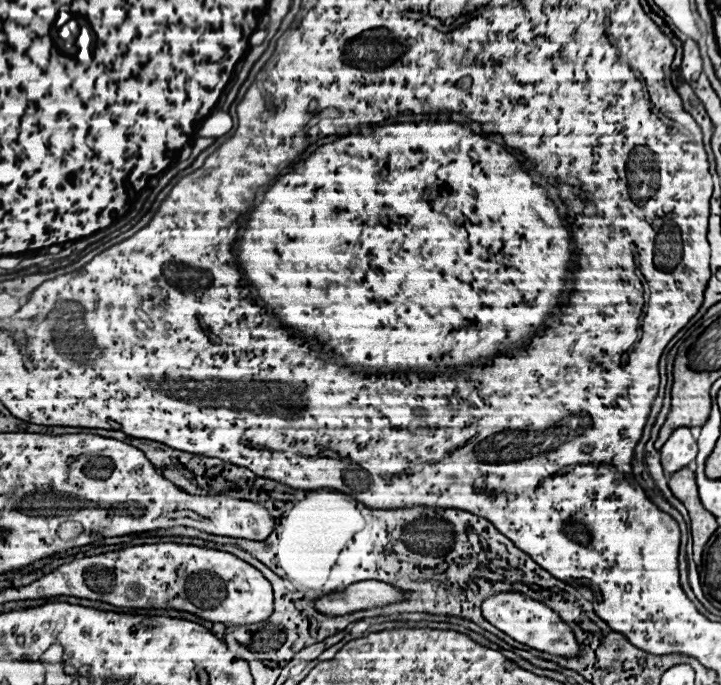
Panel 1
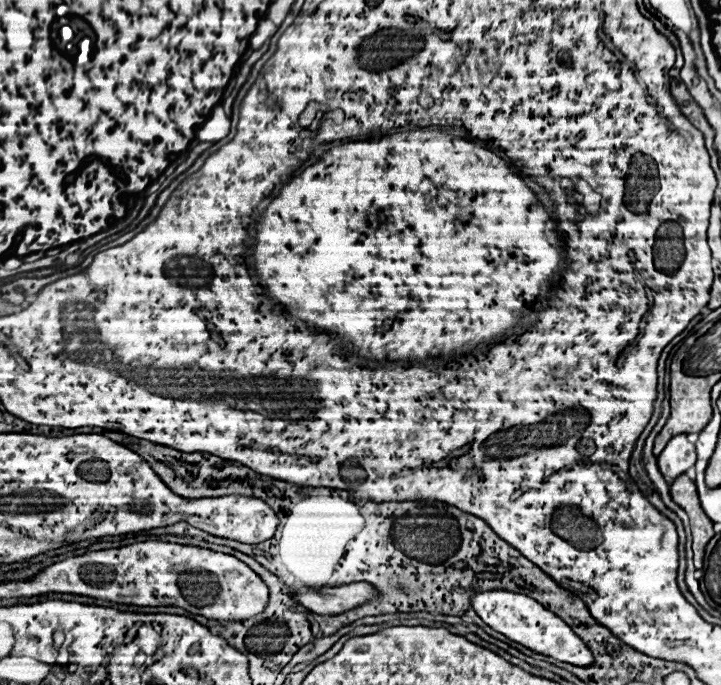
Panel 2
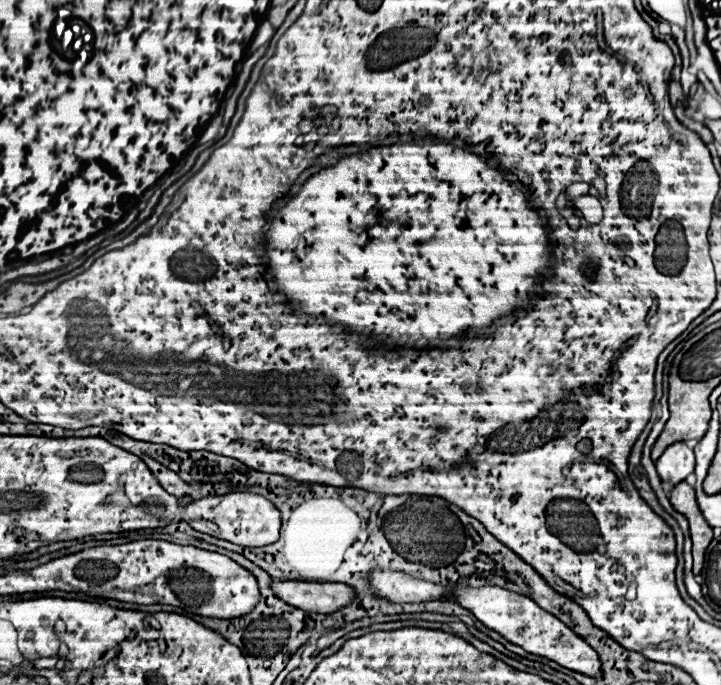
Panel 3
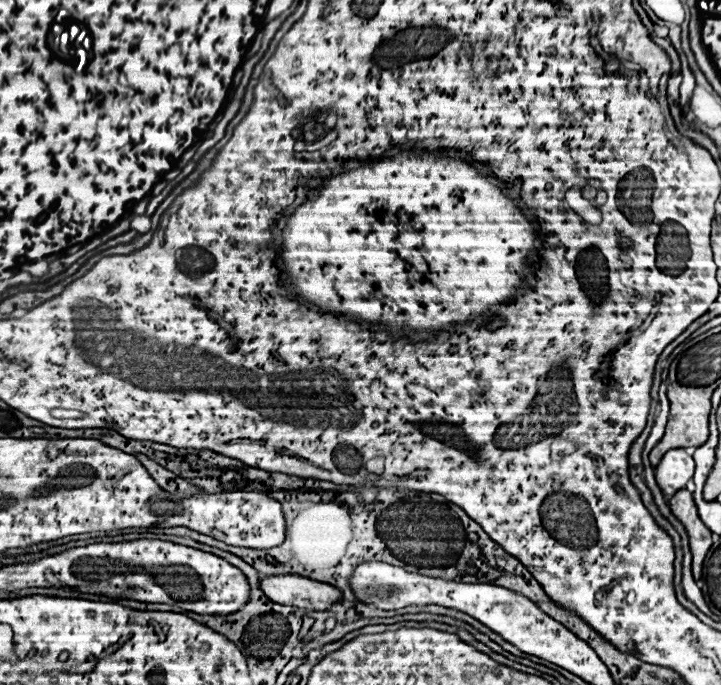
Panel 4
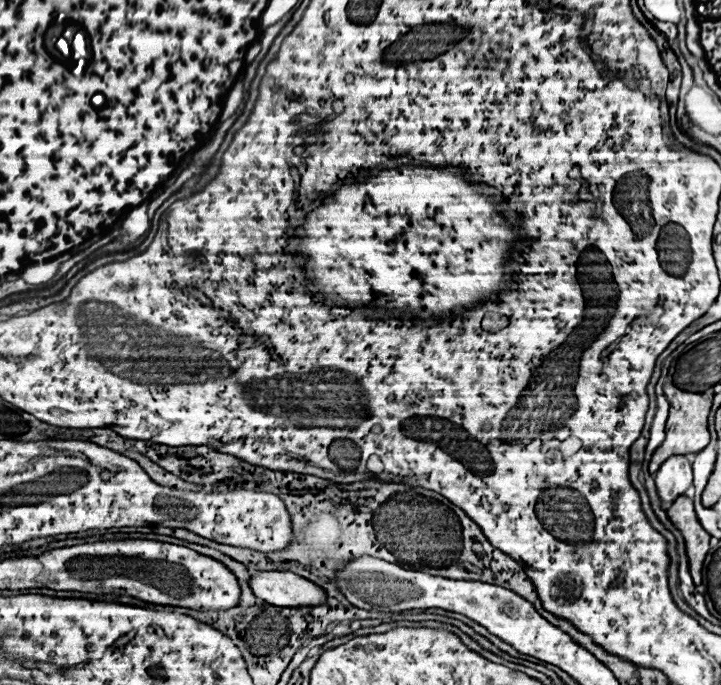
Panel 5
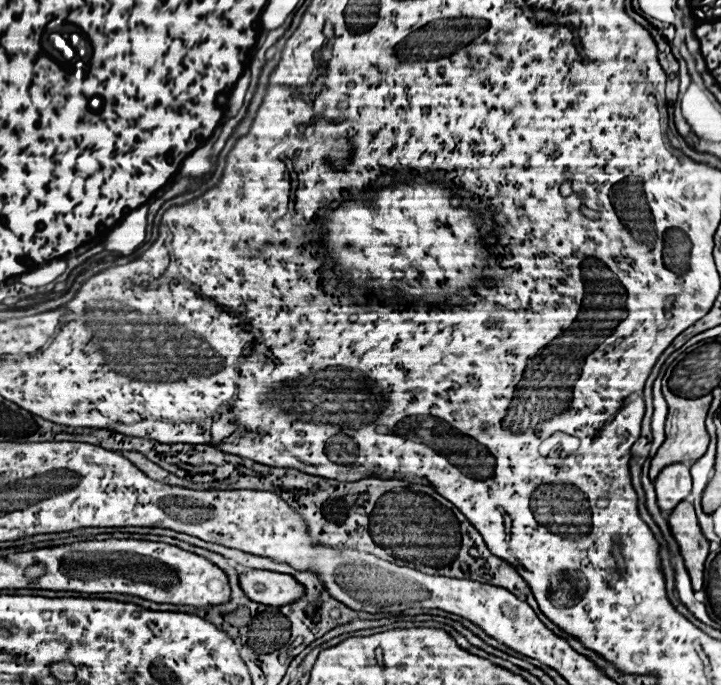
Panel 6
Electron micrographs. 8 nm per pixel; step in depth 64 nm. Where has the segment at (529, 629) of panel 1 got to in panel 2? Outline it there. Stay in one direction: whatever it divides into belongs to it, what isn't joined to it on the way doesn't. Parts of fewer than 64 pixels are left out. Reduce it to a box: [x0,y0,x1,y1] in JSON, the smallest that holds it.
[472,590,592,666]

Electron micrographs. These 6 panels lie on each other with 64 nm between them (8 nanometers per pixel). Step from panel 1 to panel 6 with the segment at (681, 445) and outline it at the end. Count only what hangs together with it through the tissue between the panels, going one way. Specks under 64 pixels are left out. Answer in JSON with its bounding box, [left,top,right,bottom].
[654,462,692,516]

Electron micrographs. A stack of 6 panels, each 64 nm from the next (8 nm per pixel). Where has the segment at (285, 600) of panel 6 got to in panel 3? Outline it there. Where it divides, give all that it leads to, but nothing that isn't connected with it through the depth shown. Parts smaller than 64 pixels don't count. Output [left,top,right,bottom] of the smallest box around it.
[272,582,356,614]

